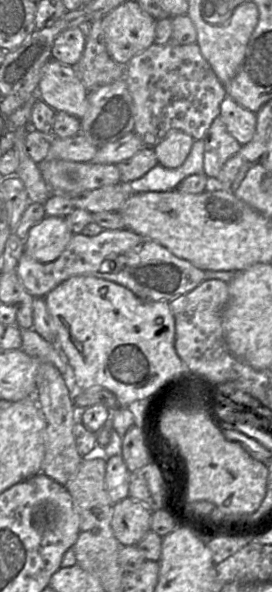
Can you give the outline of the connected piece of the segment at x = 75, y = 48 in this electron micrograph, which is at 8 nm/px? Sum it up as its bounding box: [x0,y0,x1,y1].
[52,27,86,67]

